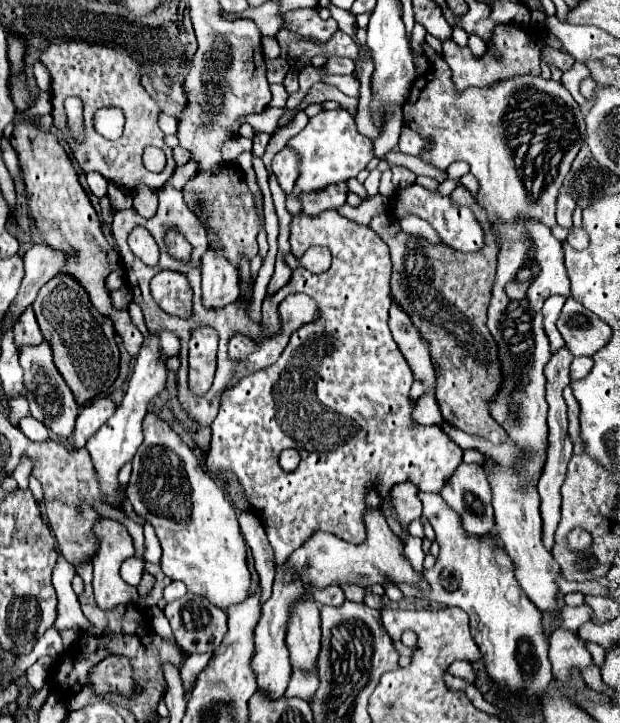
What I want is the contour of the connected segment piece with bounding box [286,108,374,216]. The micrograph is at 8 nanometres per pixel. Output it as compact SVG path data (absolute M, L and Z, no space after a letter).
M326 110L320 112L318 116L310 118L310 122L306 124L306 128L296 134L288 146L292 146L300 156L302 156L302 170L300 170L300 178L296 180L296 186L292 190L292 194L286 200L286 208L290 210L292 216L300 214L300 194L302 192L310 192L310 190L318 190L324 188L328 184L338 184L344 182L352 176L358 176L358 172L362 168L366 168L366 164L372 160L372 140L362 136L356 130L356 122L354 116L348 110Z

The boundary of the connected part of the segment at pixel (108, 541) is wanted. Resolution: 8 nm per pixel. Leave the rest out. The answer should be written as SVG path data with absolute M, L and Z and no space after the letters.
M102 518L100 520L100 526L96 526L96 532L100 534L100 550L96 550L96 558L92 558L92 566L94 566L94 580L92 580L92 588L94 588L94 598L96 598L96 606L100 610L112 610L116 608L118 604L124 604L124 602L136 602L138 598L138 592L136 588L128 586L122 582L120 574L118 574L118 568L120 568L120 562L124 562L126 558L130 558L134 554L134 548L132 548L132 538L128 534L128 530L118 524L116 520L108 520L108 518Z

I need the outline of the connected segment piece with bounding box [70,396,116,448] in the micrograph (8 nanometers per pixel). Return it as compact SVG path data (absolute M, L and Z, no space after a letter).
M110 396L96 398L90 404L82 406L80 426L70 436L70 444L82 448L86 444L88 436L92 436L92 432L96 432L102 424L106 424L106 420L114 414L114 410L116 410L116 404L114 404L114 400Z

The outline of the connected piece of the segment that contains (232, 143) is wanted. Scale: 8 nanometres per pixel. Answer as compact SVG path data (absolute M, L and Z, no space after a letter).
M242 136L227 140L222 147L222 158L225 162L236 160L241 153L251 152L252 146L252 140Z

